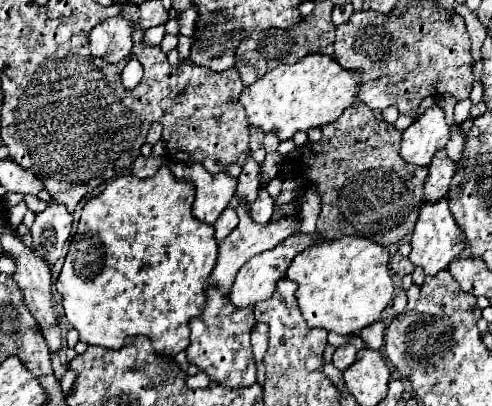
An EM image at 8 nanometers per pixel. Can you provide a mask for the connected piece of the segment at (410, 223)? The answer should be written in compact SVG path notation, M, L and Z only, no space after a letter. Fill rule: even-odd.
M356 100L344 114L322 128L320 142L308 142L302 154L296 158L296 174L308 180L322 194L322 214L318 216L318 232L324 234L326 240L338 240L342 236L360 236L368 238L380 246L400 244L412 230L422 206L422 192L428 168L412 166L400 158L400 132L386 124L380 112L374 112L364 102Z

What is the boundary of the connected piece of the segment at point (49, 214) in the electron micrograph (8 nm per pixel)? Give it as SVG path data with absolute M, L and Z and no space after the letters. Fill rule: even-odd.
M50 202L44 212L40 212L30 228L34 250L38 256L46 258L50 266L62 256L62 248L70 238L72 230L72 214L60 206L60 202Z

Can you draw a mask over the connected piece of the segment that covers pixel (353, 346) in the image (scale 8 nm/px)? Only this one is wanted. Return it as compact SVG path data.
M354 336L348 344L336 348L336 352L334 352L334 356L332 356L332 364L334 364L336 368L340 368L340 370L346 370L346 368L356 360L356 352L362 350L362 348L366 348L366 344L362 342L360 336Z

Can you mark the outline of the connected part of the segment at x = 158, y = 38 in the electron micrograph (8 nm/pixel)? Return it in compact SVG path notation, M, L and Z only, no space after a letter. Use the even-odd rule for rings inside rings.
M158 26L158 28L150 28L144 32L144 44L150 44L150 46L156 46L160 44L164 38L164 26Z

